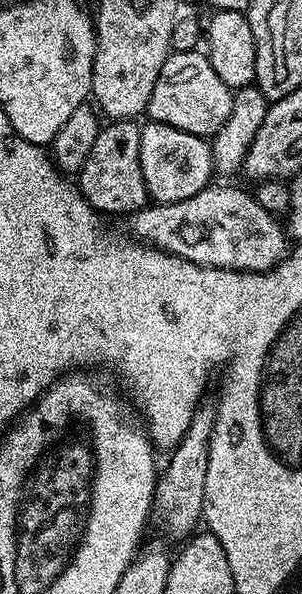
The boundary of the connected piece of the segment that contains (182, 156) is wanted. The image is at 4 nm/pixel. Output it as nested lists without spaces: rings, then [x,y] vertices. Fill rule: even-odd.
[[[147,121],[145,125],[140,129],[140,172],[144,176],[146,193],[155,203],[188,200],[188,196],[196,196],[196,192],[211,185],[213,178],[210,177],[215,177],[216,174],[214,152],[206,138],[196,136],[192,132],[180,132],[180,128],[172,128],[159,122]]]

